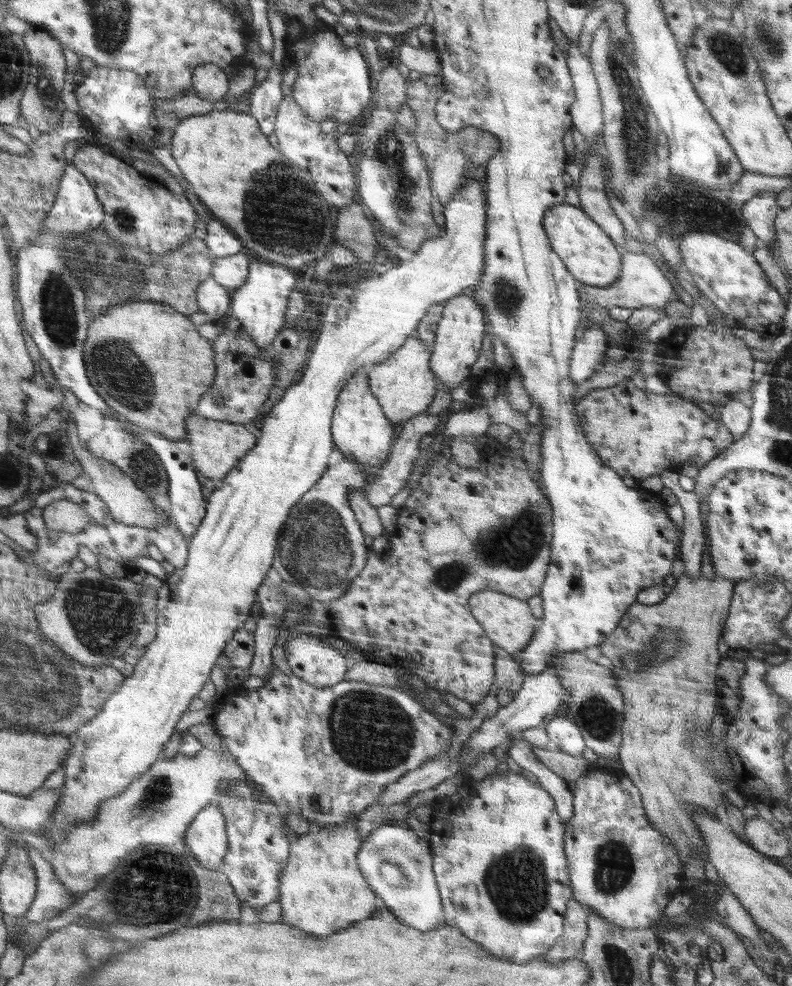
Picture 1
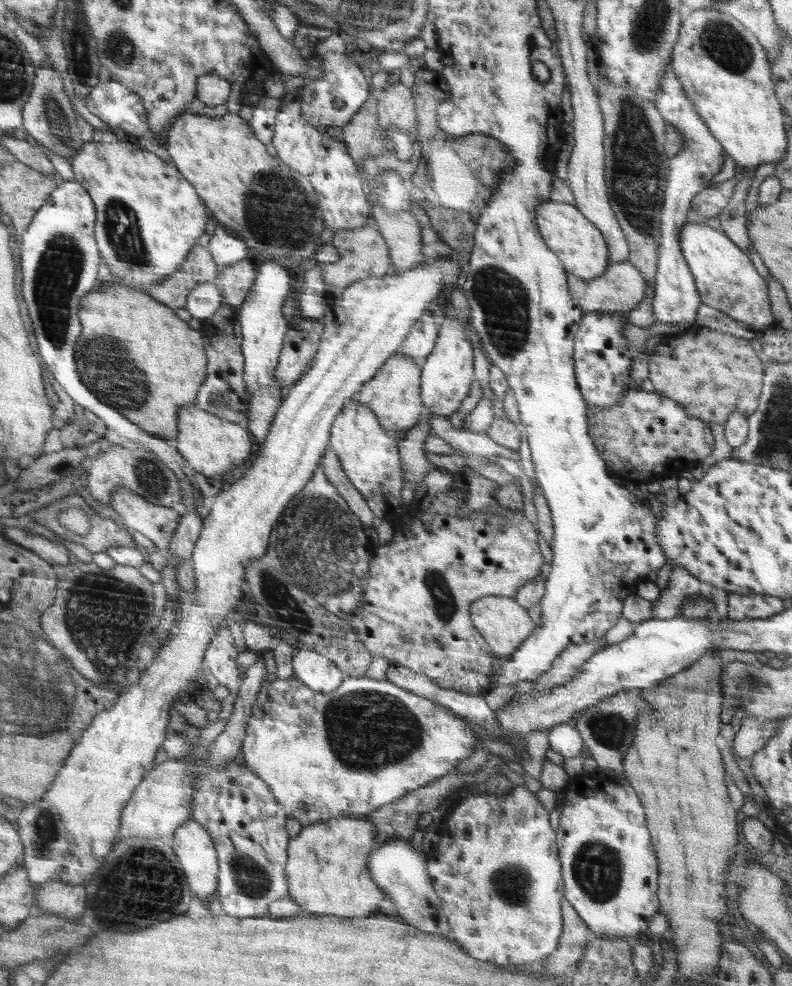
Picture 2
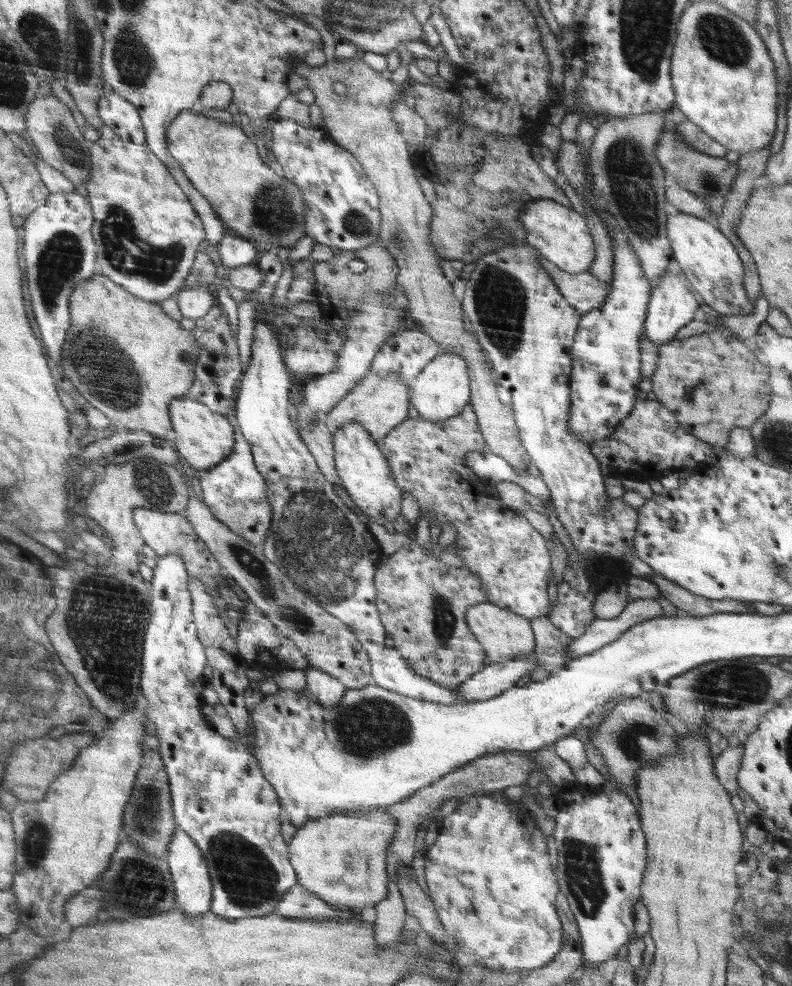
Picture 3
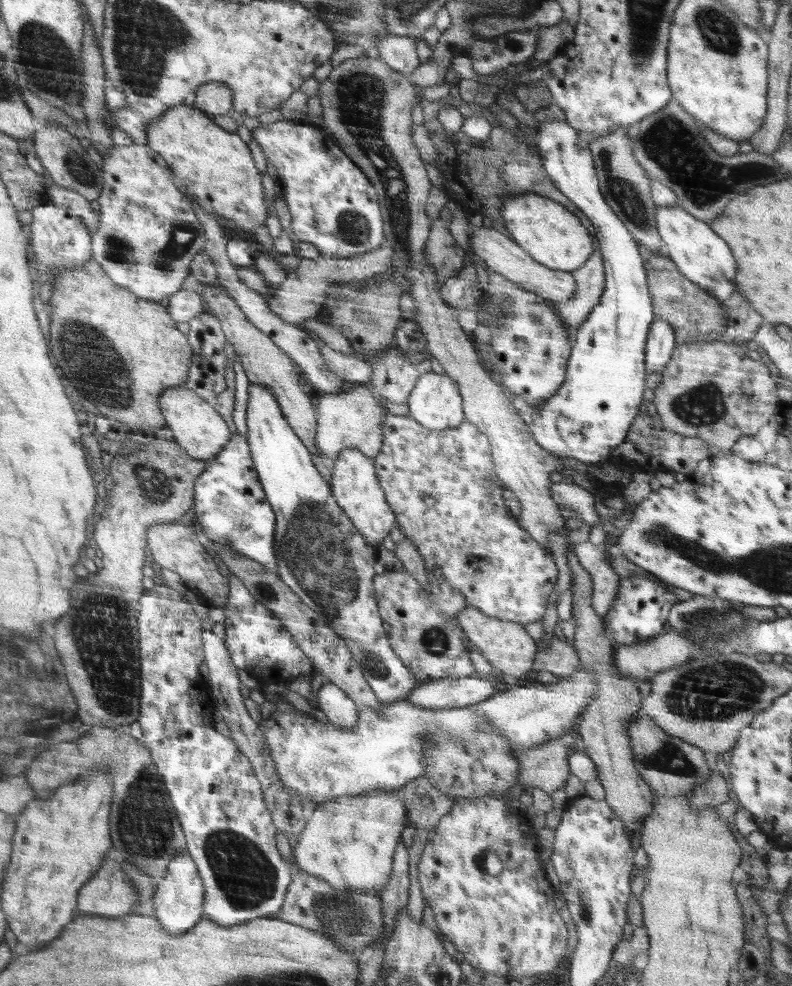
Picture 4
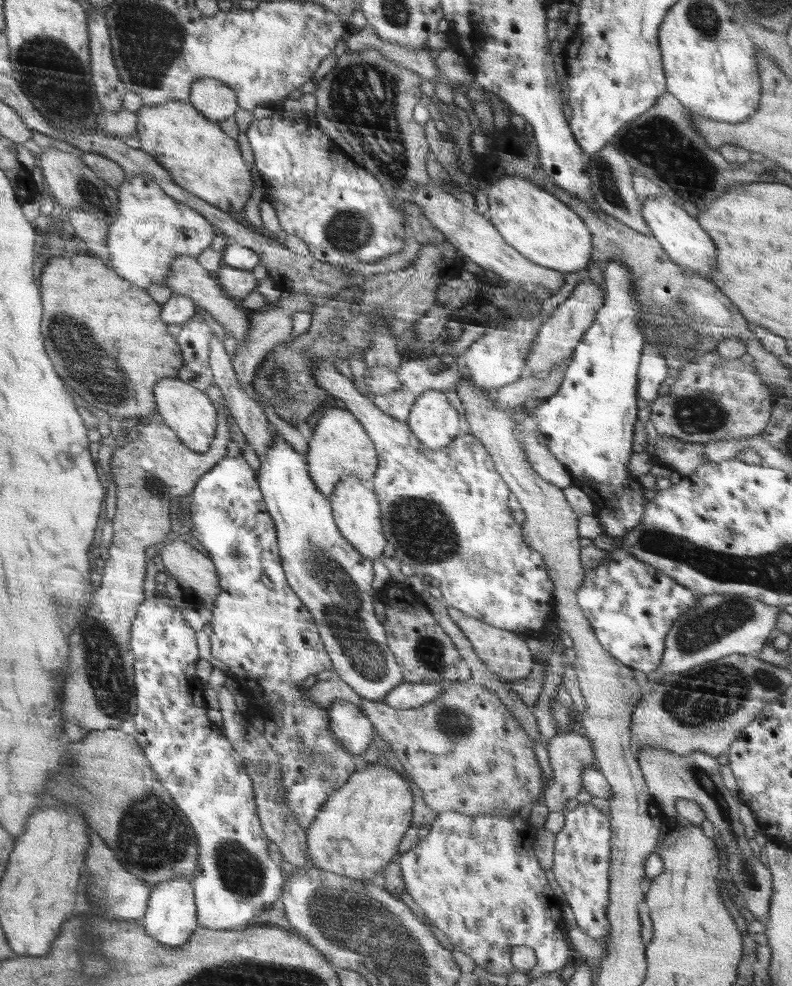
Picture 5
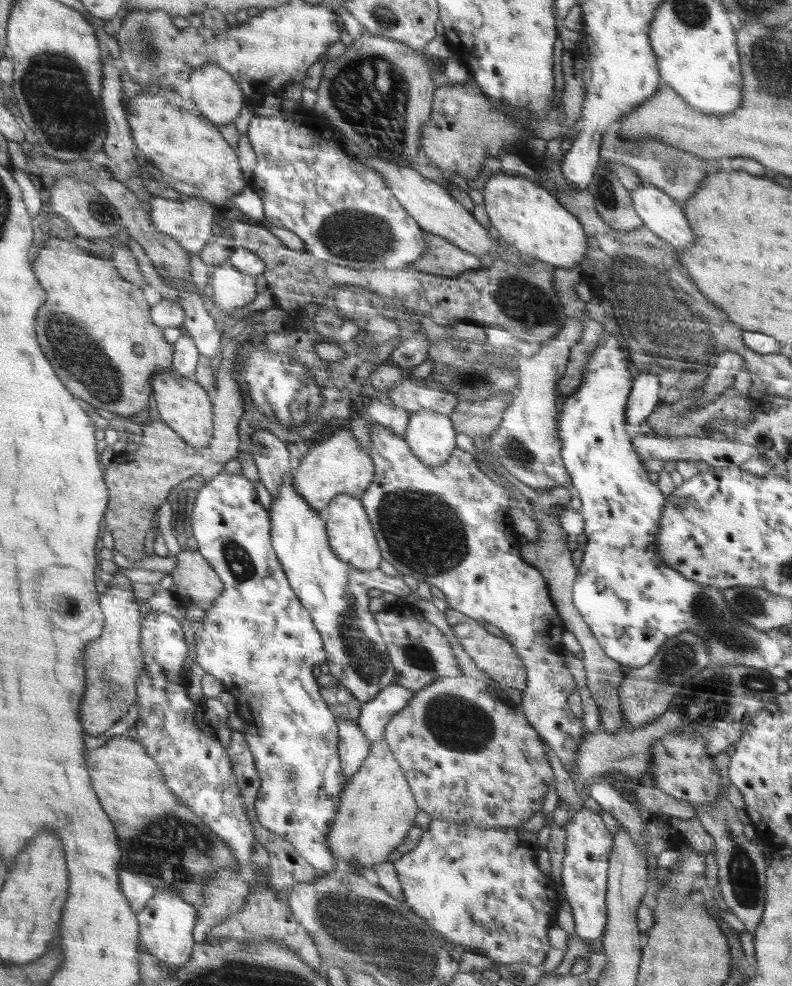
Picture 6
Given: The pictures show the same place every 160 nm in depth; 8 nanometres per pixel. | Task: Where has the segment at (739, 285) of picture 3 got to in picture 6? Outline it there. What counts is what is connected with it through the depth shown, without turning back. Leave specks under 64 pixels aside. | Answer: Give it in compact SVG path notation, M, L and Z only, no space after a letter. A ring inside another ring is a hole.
M642 183L630 191L636 214L643 219L643 225L669 242L677 250L692 246L694 236L685 211L678 208L671 195L660 187Z

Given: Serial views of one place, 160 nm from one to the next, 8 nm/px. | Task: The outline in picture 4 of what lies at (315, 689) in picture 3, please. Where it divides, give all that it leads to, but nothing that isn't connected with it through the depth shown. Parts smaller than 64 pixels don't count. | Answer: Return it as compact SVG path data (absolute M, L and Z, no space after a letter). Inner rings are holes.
M324 680L324 684L317 691L317 699L319 708L334 726L351 730L359 722L358 704L339 686Z

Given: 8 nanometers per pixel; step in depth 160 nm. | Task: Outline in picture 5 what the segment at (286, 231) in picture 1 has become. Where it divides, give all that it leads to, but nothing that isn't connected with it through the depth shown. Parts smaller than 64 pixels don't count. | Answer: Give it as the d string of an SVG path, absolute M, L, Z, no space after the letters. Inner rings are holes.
M190 101L142 105L137 110L140 150L147 152L171 175L173 181L202 200L228 212L240 212L250 198L252 176L246 168L236 140L221 126L196 110ZM230 208L230 210L228 210Z

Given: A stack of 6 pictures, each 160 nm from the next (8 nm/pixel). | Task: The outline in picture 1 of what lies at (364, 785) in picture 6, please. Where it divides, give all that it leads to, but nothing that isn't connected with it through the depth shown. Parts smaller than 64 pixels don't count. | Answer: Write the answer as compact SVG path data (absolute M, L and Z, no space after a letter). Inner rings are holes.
M355 823L328 825L328 828L312 828L310 832L300 835L300 838L290 842L290 860L287 869L283 871L278 904L283 908L282 923L294 925L305 935L325 937L340 929L347 929L350 925L367 920L374 912L374 902L377 896L371 890L370 884L360 874L359 864L356 864L356 854L362 849L360 837Z

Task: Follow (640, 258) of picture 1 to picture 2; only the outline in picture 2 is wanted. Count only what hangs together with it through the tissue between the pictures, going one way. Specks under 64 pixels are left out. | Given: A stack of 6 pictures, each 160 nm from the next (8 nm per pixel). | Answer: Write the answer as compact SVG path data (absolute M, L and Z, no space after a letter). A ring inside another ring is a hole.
M628 260L610 264L606 273L590 280L567 273L567 282L570 284L572 294L575 295L580 308L590 314L600 314L606 311L609 313L630 311L643 300L647 289L647 282L643 274Z

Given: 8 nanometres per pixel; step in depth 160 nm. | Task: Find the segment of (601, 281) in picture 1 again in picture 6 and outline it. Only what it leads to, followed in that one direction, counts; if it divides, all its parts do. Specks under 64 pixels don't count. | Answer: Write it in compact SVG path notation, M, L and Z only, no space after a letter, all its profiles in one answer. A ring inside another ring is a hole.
M496 174L483 186L484 207L493 230L517 252L533 256L555 267L574 268L586 258L586 231L565 206L560 206L546 188L536 186L524 175Z

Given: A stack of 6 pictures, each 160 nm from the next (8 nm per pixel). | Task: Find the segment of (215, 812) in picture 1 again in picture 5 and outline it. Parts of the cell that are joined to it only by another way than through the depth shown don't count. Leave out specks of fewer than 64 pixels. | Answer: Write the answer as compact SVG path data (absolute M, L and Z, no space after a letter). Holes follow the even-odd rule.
M177 878L158 883L149 894L149 902L144 916L140 919L144 930L164 946L187 944L189 938L198 928L197 910L194 906L195 887L188 878Z

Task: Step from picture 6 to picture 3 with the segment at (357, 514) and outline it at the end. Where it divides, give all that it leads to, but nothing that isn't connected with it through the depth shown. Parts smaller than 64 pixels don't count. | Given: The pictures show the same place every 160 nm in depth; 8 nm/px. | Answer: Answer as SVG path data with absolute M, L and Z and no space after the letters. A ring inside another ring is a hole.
M346 423L333 436L335 467L352 502L376 524L394 522L400 514L402 494L396 480L391 475L386 458L382 456L380 442L371 439L368 431L360 423Z

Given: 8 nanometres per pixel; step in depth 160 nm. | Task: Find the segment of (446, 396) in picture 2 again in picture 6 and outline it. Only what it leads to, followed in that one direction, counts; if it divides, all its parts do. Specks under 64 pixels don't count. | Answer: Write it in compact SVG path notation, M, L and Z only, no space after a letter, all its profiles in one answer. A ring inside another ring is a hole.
M420 410L411 413L403 438L416 458L428 466L440 466L451 457L456 448L454 430L451 416Z

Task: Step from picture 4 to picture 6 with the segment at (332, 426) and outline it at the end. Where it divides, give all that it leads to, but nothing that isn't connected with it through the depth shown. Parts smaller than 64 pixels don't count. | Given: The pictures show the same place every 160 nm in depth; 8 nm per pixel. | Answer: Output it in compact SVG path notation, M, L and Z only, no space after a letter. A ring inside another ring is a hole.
M350 423L334 427L311 444L310 452L292 473L296 491L316 512L321 512L340 494L360 496L375 478L375 465L368 449L360 447Z

